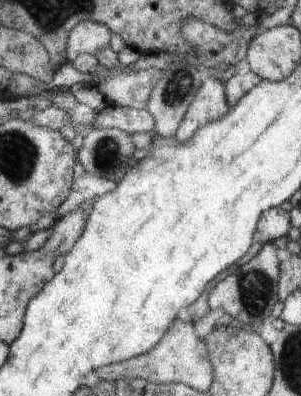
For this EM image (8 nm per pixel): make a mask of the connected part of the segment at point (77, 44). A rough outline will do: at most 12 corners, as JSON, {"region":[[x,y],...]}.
{"region":[[80,21],[70,32],[66,58],[95,55],[109,46],[110,29]]}

